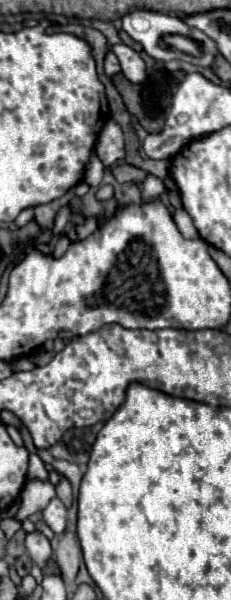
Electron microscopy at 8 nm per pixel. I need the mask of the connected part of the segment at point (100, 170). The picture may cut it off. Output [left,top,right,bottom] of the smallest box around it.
[84,151,105,187]

